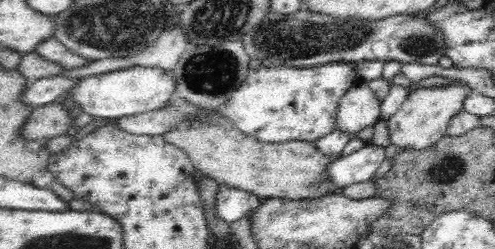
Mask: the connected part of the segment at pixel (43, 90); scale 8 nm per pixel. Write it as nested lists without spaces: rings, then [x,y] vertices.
[[[56,75],[28,83],[20,95],[21,103],[32,110],[55,103],[55,99],[71,88],[76,80],[79,79]]]

